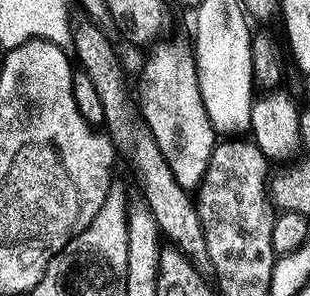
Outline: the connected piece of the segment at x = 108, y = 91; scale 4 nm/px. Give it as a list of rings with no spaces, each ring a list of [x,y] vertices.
[[[84,17],[81,18],[82,21],[78,22],[75,27],[70,31],[70,41],[74,43],[74,57],[78,62],[81,72],[84,72],[92,80],[94,84],[94,89],[98,92],[100,101],[102,102],[102,108],[104,108],[104,122],[103,126],[105,132],[110,138],[110,141],[114,145],[115,152],[122,156],[130,163],[131,167],[137,174],[138,183],[142,191],[147,209],[157,221],[159,232],[166,238],[166,236],[171,240],[169,241],[175,248],[181,250],[183,254],[193,263],[198,271],[200,271],[202,277],[211,278],[214,274],[214,268],[212,267],[211,259],[208,257],[207,243],[204,240],[203,227],[199,221],[199,215],[197,206],[192,200],[191,194],[187,190],[181,188],[179,183],[177,183],[174,175],[171,173],[171,169],[164,159],[164,155],[160,153],[160,149],[151,134],[149,127],[147,127],[145,121],[140,119],[139,110],[137,104],[134,102],[131,90],[130,93],[126,87],[124,77],[122,75],[121,69],[118,67],[115,59],[114,53],[104,35],[105,30],[91,21],[90,19]]]

